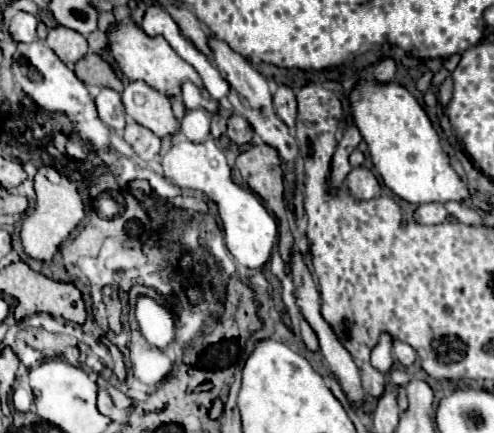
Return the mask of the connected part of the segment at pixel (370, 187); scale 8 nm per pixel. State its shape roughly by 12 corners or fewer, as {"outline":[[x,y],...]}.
{"outline":[[365,166],[353,168],[347,188],[361,200],[381,192],[379,180]]}

